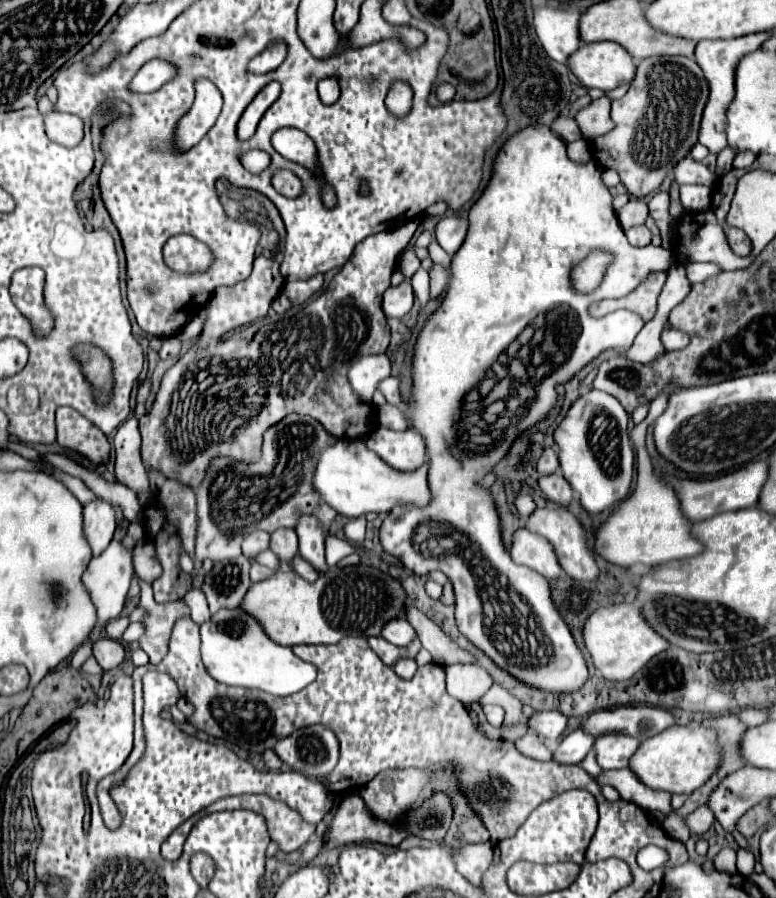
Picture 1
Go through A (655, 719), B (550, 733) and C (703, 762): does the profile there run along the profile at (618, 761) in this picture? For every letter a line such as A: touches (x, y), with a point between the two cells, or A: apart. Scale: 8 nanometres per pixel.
A: touches (619, 732)
B: apart
C: touches (633, 754)

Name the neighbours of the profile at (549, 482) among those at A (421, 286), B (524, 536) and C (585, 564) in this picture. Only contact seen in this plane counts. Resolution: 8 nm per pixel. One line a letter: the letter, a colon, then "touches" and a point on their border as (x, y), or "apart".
A: apart
B: apart
C: touches (558, 505)

